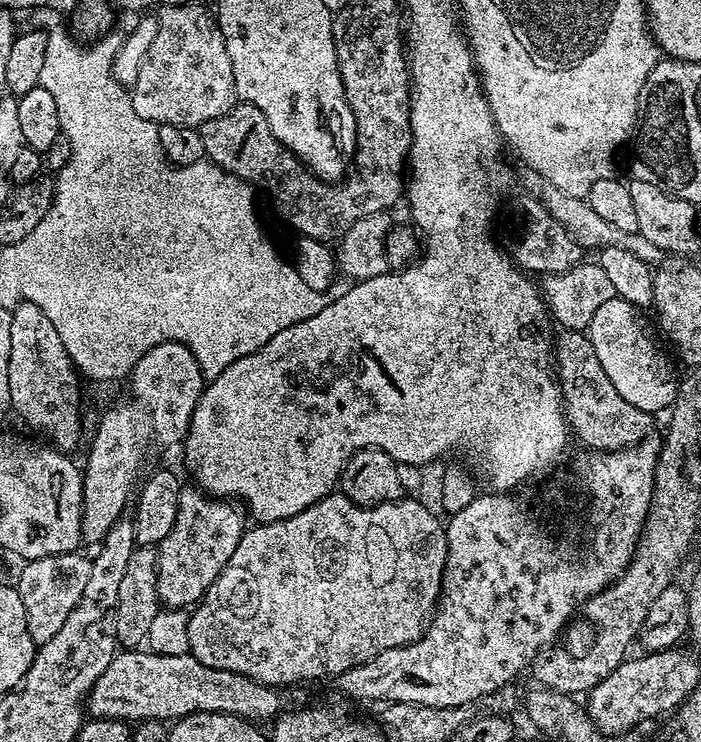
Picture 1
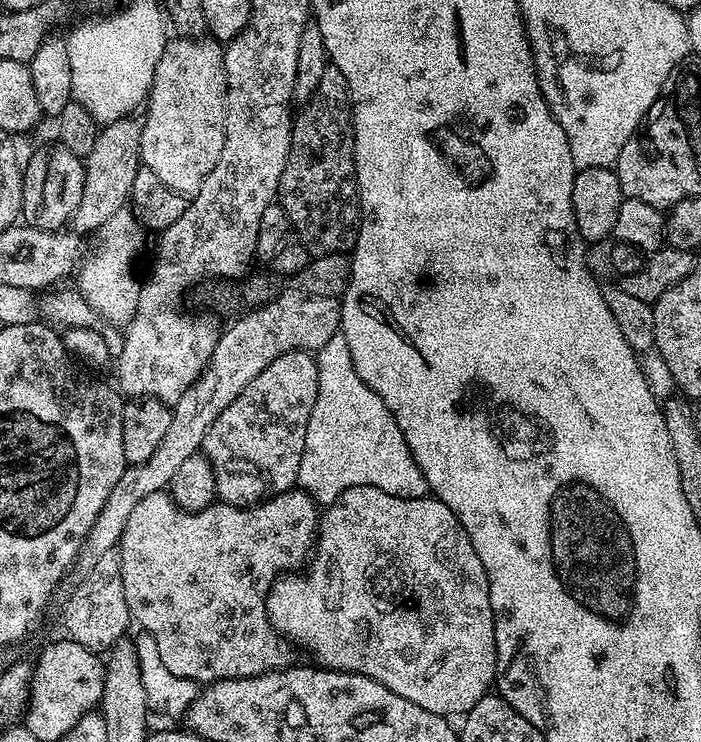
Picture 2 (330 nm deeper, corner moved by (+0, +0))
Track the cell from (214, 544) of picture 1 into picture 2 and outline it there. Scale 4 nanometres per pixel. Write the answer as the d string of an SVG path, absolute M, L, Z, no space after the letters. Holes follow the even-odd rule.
M287 352L246 390L206 430L202 449L216 477L217 497L225 504L249 508L252 504L279 492L287 492L296 484L298 462L302 462L302 446L306 442L306 426L318 394L318 366L310 352ZM253 472L260 480L228 480L228 475L248 476Z

